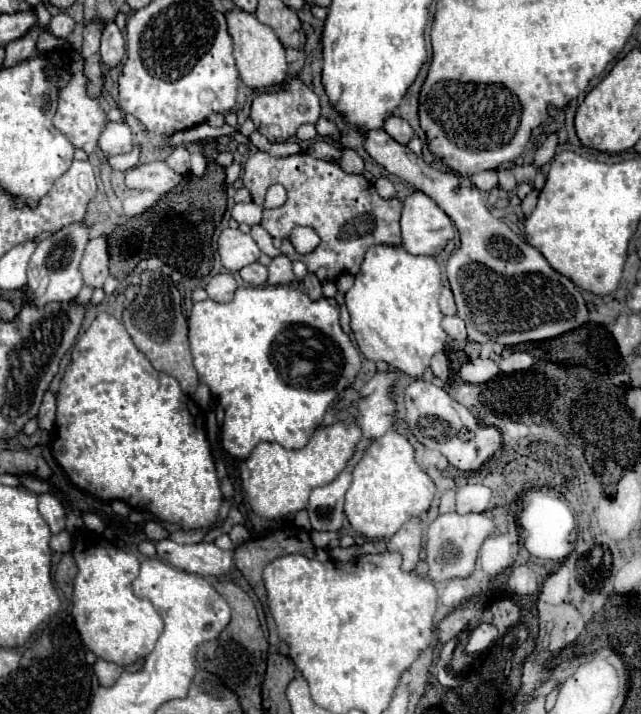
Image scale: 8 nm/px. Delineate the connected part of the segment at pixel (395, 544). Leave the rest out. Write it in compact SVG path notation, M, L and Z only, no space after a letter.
M409 520L407 524L403 524L387 542L387 550L399 552L403 556L403 570L413 572L421 552L421 520Z

